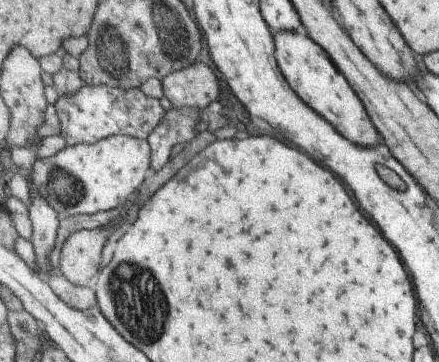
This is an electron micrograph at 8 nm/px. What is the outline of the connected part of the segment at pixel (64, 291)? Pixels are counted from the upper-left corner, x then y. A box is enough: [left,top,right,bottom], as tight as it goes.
[47,273,98,311]

